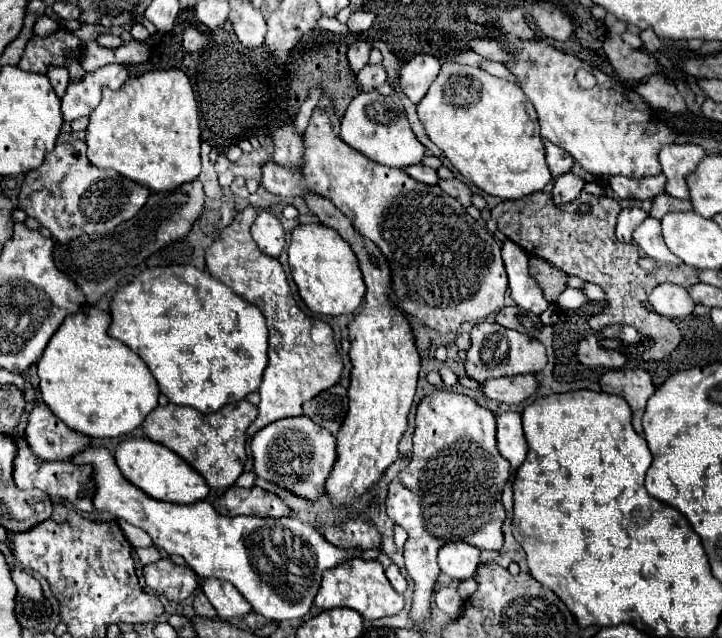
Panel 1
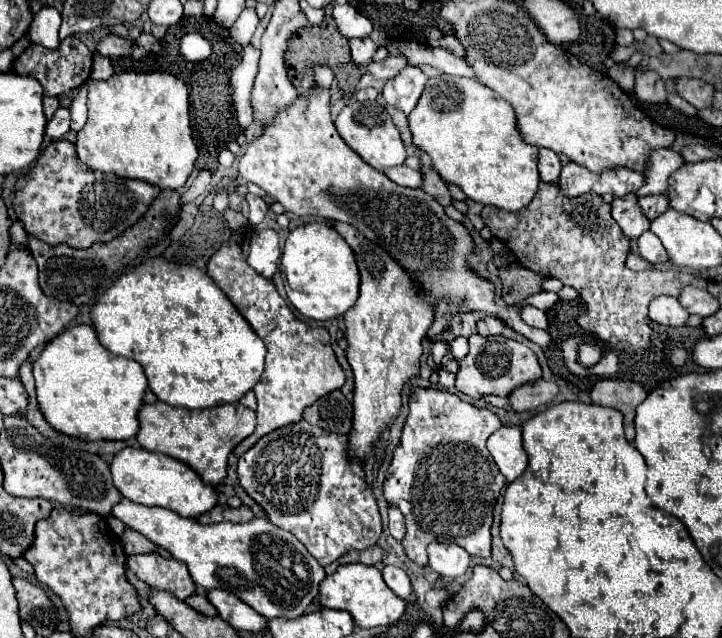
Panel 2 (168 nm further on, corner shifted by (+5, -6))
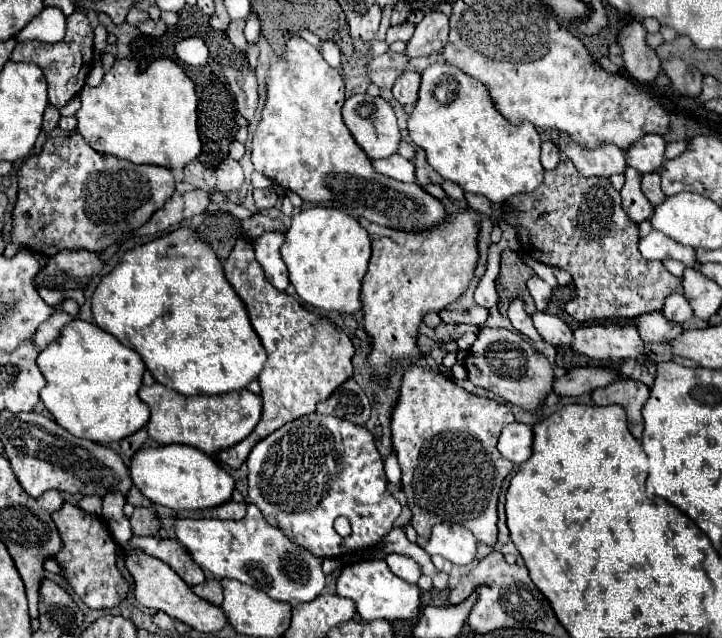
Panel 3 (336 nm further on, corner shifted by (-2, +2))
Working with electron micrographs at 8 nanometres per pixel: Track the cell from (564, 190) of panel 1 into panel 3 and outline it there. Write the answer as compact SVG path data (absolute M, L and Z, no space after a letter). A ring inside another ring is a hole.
M561 134L559 148L561 152L573 162L577 172L581 176L613 176L613 174L625 174L627 160L625 152L617 146L601 146L599 150L587 150L579 144L565 140L567 134Z

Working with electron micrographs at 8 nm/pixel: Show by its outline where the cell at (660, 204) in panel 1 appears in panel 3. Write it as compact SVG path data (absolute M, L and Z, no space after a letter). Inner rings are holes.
M655 172L655 174L645 174L643 180L641 180L641 190L643 194L647 196L647 200L653 204L653 206L659 206L663 204L663 200L667 198L661 190L661 176Z

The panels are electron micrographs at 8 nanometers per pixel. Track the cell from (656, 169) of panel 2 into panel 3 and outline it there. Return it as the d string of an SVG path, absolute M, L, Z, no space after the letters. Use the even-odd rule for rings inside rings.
M647 134L627 152L627 162L641 174L659 172L665 162L665 140L657 134Z

